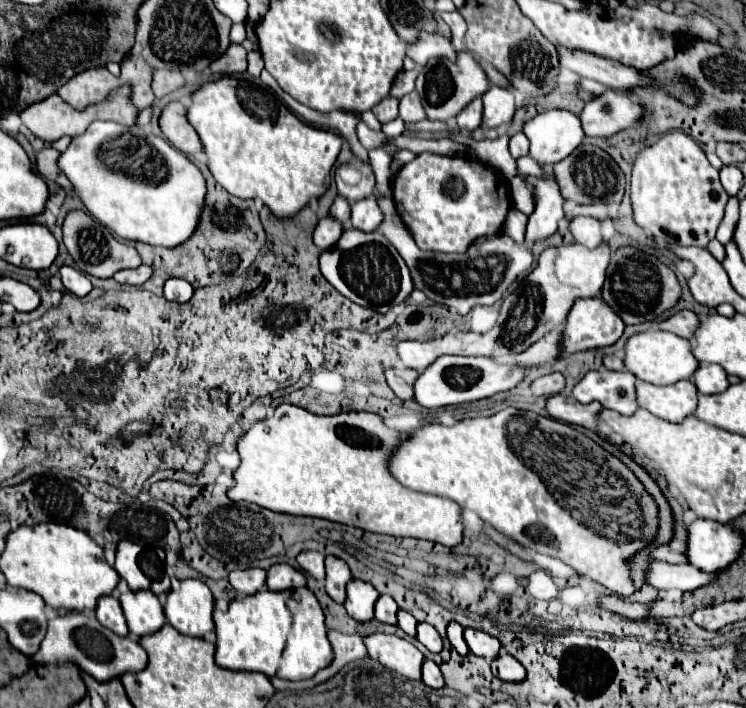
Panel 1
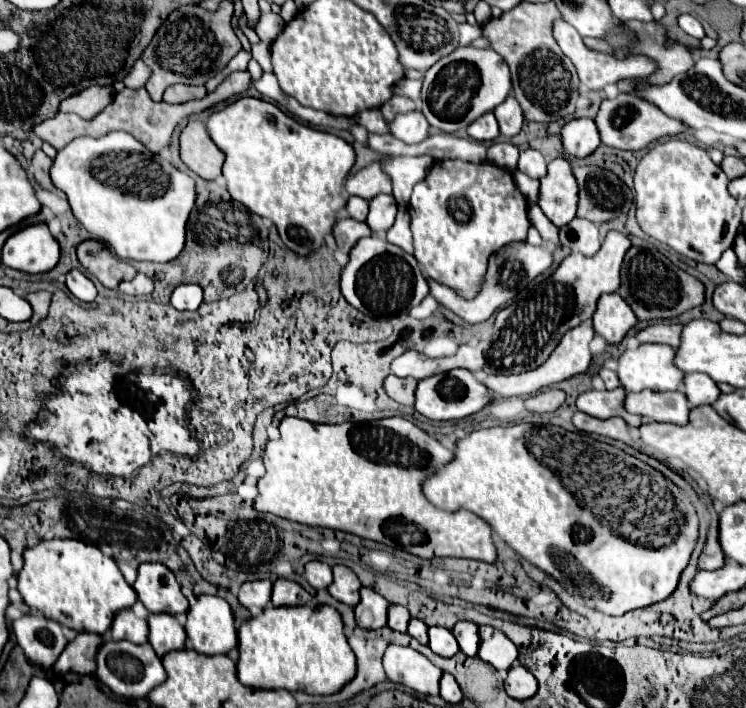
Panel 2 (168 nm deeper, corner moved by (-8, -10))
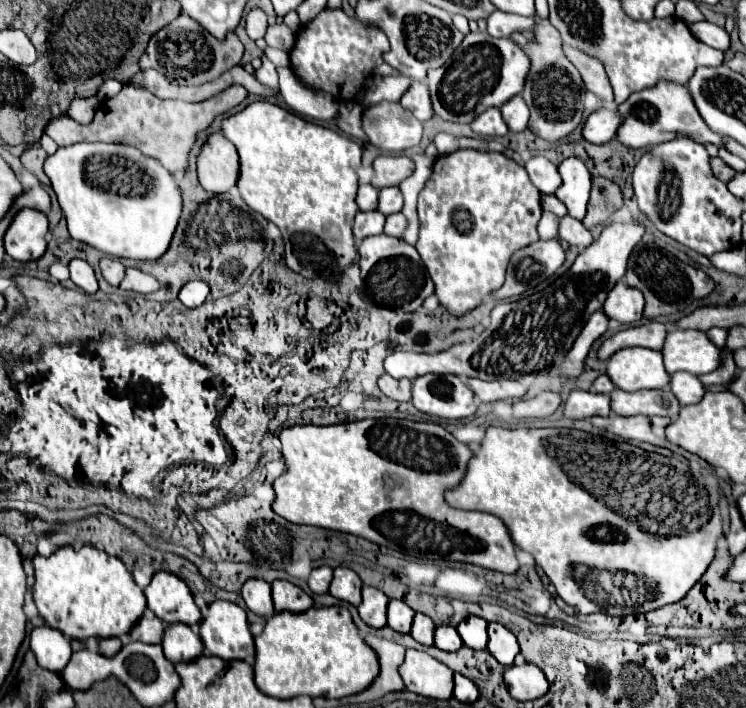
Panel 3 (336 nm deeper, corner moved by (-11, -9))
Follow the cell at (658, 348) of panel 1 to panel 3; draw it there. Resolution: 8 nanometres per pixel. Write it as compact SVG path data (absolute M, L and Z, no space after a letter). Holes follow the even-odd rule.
M628 347L614 353L608 363L608 375L618 389L668 389L670 375L664 369L662 353L644 347Z

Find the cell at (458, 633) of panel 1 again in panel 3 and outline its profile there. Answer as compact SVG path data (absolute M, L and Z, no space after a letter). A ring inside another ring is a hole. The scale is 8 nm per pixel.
M468 617L464 619L456 629L464 641L466 647L478 651L478 649L486 649L486 621L480 617Z

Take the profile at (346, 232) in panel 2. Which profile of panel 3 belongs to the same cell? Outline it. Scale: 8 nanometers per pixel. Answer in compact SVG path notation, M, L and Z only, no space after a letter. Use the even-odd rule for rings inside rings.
M358 211L354 217L354 237L356 241L362 241L370 235L380 235L384 229L384 215L380 211Z

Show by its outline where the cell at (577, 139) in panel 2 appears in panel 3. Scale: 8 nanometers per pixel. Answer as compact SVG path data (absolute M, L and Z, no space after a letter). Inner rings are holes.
M602 107L586 119L582 127L582 137L594 145L602 145L616 135L618 125L620 125L620 115L616 115L616 109Z

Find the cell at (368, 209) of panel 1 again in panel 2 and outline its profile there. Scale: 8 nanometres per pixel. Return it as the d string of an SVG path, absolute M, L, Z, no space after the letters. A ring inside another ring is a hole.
M381 194L369 202L369 216L365 222L373 228L373 234L383 236L393 226L395 214L397 214L397 202L393 200L393 196Z

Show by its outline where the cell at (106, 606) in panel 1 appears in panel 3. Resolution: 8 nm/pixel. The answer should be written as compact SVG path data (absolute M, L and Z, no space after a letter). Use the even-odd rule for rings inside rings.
M148 608L144 615L136 621L136 625L130 629L130 639L132 641L142 641L142 643L160 643L162 633L164 633L164 621L160 621L156 615Z

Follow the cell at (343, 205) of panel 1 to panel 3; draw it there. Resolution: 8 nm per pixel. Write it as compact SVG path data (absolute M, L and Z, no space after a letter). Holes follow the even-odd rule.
M370 183L360 185L360 187L358 187L356 203L358 203L360 211L374 211L376 205L378 205L378 189L372 187Z

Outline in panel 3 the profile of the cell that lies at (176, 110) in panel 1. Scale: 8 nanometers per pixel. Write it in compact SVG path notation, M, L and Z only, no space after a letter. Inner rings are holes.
M208 135L196 159L200 185L208 191L228 191L238 179L238 153L236 147L222 135Z

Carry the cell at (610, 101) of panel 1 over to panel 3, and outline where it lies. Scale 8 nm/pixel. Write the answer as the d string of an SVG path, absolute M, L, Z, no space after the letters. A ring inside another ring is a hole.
M658 83L652 89L644 89L638 93L632 93L624 103L616 105L616 111L622 115L622 123L618 127L618 141L632 149L652 147L664 141L670 141L674 137L690 137L698 143L714 143L718 147L724 147L724 139L710 131L706 123L702 121L700 113L696 111L692 97L688 97L688 87L676 85L676 83Z

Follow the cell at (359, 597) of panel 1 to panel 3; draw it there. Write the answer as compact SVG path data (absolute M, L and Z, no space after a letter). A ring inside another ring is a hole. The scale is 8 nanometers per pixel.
M364 587L362 589L362 603L358 605L358 613L362 621L374 629L386 627L386 609L388 609L388 597L376 589L376 587Z

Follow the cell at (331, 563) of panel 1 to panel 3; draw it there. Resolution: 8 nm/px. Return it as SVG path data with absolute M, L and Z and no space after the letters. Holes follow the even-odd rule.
M348 567L334 569L334 579L330 583L330 595L356 607L360 603L360 589L362 589L362 581L352 569Z

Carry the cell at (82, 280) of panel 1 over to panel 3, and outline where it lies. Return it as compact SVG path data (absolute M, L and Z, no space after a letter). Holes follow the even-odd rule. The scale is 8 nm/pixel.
M82 259L70 261L70 279L86 293L96 293L98 291L98 281L96 281L94 269Z

